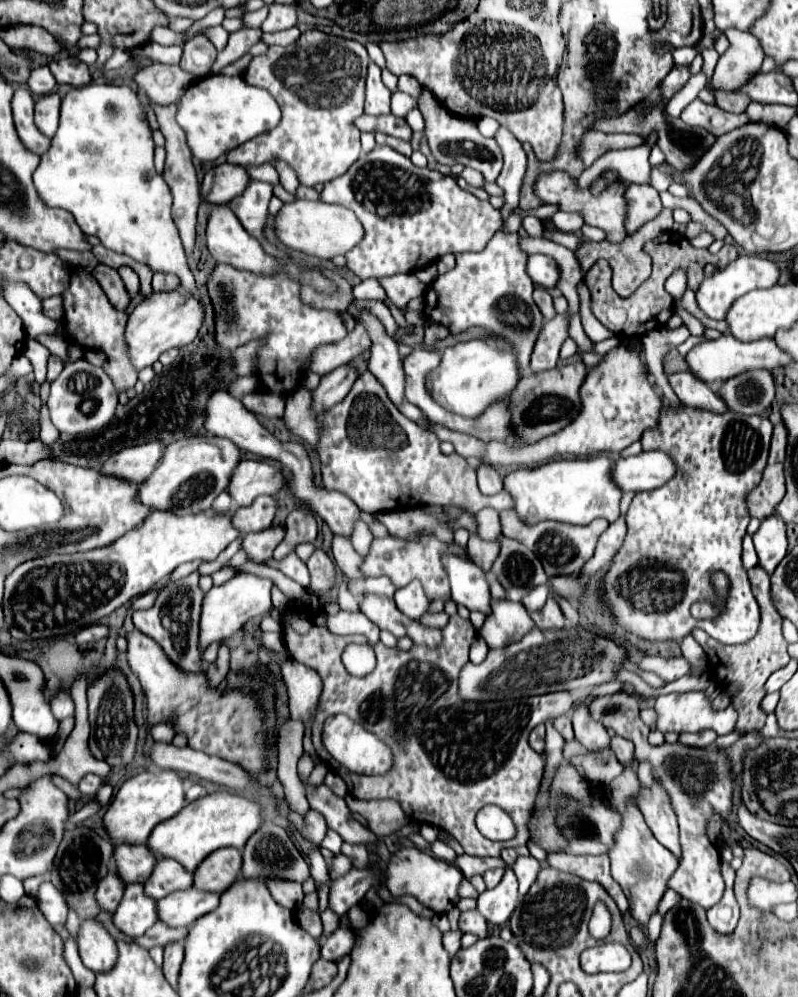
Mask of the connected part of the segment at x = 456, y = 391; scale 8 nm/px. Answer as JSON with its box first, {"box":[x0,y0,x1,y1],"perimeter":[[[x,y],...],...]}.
{"box":[427,339,519,417],"perimeter":[[[475,339],[447,347],[441,353],[441,365],[429,373],[427,387],[431,397],[447,411],[459,413],[463,417],[479,417],[493,401],[511,395],[519,379],[519,363],[511,351],[503,351],[487,341]]]}

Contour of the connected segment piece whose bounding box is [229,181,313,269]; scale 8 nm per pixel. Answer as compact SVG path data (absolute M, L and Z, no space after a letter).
M251 181L247 185L247 189L235 197L229 207L233 209L233 213L237 215L237 219L241 221L241 225L247 229L249 235L257 237L265 249L265 253L269 253L271 257L279 259L281 265L291 265L295 263L299 269L313 269L311 263L301 261L291 257L289 253L277 249L275 245L271 245L265 237L265 225L267 225L267 217L269 217L269 201L273 197L273 187L269 183L261 183L261 181Z

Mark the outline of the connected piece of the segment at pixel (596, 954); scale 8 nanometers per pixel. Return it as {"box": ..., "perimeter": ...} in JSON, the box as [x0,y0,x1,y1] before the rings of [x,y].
{"box":[580,943,631,974],"perimeter":[[[604,943],[584,950],[580,955],[582,969],[588,974],[621,972],[631,965],[631,955],[619,943]]]}

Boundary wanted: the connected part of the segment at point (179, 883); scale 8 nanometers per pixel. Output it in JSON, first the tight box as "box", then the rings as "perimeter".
{"box":[145,857,193,899],"perimeter":[[[163,857],[157,861],[151,877],[145,883],[145,893],[153,899],[161,899],[171,891],[189,889],[193,885],[193,873],[187,871],[179,861]]]}

